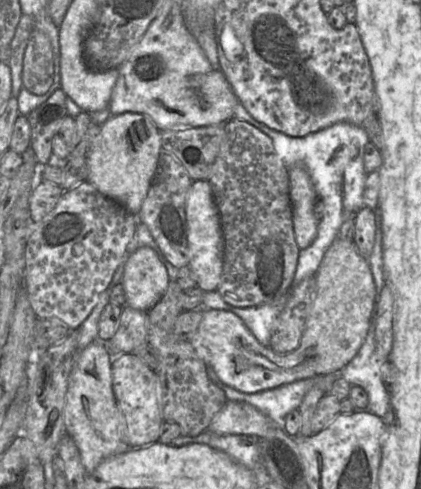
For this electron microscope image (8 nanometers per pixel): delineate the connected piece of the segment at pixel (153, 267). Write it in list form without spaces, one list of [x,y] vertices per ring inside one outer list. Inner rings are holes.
[[[142,247],[132,253],[121,279],[126,305],[148,312],[165,294],[169,285],[166,267],[153,249]]]

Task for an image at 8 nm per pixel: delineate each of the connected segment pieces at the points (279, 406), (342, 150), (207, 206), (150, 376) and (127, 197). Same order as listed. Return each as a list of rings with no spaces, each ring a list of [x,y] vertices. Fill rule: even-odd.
[[[207,367],[209,379],[221,388],[228,401],[246,402],[282,425],[288,413],[300,407],[305,394],[316,384],[316,378],[307,378],[257,393],[243,393],[224,384],[211,367]]]
[[[240,102],[234,111],[234,118],[248,122],[266,134],[272,140],[277,155],[288,169],[303,165],[311,177],[318,199],[323,201],[323,216],[318,222],[317,236],[309,247],[299,252],[292,284],[292,287],[296,286],[305,278],[316,276],[321,260],[331,244],[338,238],[342,224],[366,207],[363,203],[363,191],[367,173],[364,168],[363,155],[369,137],[362,126],[347,122],[333,124],[304,137],[291,137],[255,120]]]
[[[207,180],[193,181],[185,205],[189,263],[197,288],[204,292],[217,291],[223,268],[223,234],[219,213]]]
[[[133,353],[112,357],[112,387],[123,415],[125,443],[130,448],[147,446],[159,441],[164,418],[160,405],[158,377],[148,365]]]
[[[134,112],[111,115],[101,125],[96,146],[86,155],[87,181],[134,216],[141,209],[163,150],[160,132],[147,115]]]

